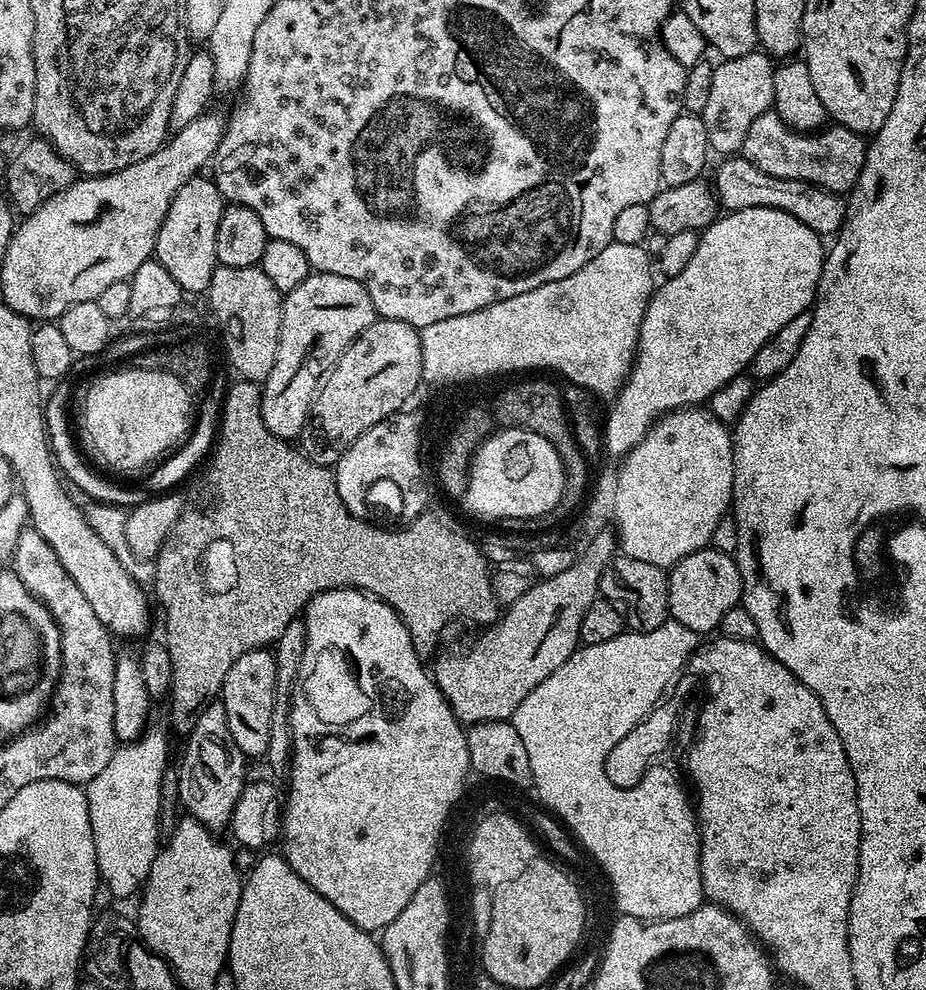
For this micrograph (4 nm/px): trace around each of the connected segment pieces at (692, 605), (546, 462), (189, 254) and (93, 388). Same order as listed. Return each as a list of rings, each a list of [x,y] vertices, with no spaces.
[[[711,546],[682,558],[668,572],[669,617],[698,634],[715,633],[726,610],[737,607],[741,600],[740,571],[735,559]]]
[[[501,427],[493,436],[485,435],[472,455],[468,480],[463,485],[464,504],[484,520],[521,520],[527,522],[554,510],[564,493],[564,467],[550,442],[525,428]]]
[[[204,174],[190,178],[172,196],[170,206],[166,210],[166,218],[158,230],[154,259],[178,282],[181,293],[207,293],[210,278],[218,267],[214,242],[218,235],[218,222],[226,207],[224,196],[218,190],[216,181]]]
[[[129,366],[121,372],[100,376],[84,392],[84,408],[80,414],[79,434],[87,434],[94,450],[91,455],[116,472],[136,472],[151,460],[159,461],[169,450],[175,449],[189,435],[194,420],[193,393],[174,374]]]

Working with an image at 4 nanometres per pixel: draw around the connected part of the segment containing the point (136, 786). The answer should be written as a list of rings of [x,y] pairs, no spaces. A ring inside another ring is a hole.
[[[148,730],[131,743],[121,743],[98,778],[86,786],[100,879],[103,887],[116,896],[135,897],[143,889],[150,866],[154,866],[154,858],[162,847],[158,826],[160,791],[162,774],[169,766],[167,738]]]

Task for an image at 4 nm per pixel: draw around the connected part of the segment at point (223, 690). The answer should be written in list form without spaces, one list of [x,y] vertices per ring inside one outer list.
[[[256,648],[242,654],[234,666],[230,666],[224,684],[220,688],[219,703],[226,710],[226,722],[230,726],[230,738],[245,758],[267,757],[270,746],[270,726],[276,705],[276,658],[271,651]]]

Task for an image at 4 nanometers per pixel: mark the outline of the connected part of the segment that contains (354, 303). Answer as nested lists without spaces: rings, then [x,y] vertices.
[[[313,271],[304,279],[302,286],[284,296],[278,358],[274,358],[274,370],[270,370],[260,390],[262,422],[266,422],[266,430],[270,430],[270,434],[289,442],[299,437],[304,424],[310,419],[310,409],[324,377],[338,362],[340,355],[359,338],[362,330],[366,330],[376,319],[374,302],[370,302],[366,286],[362,286],[362,282],[354,282],[354,278]]]

